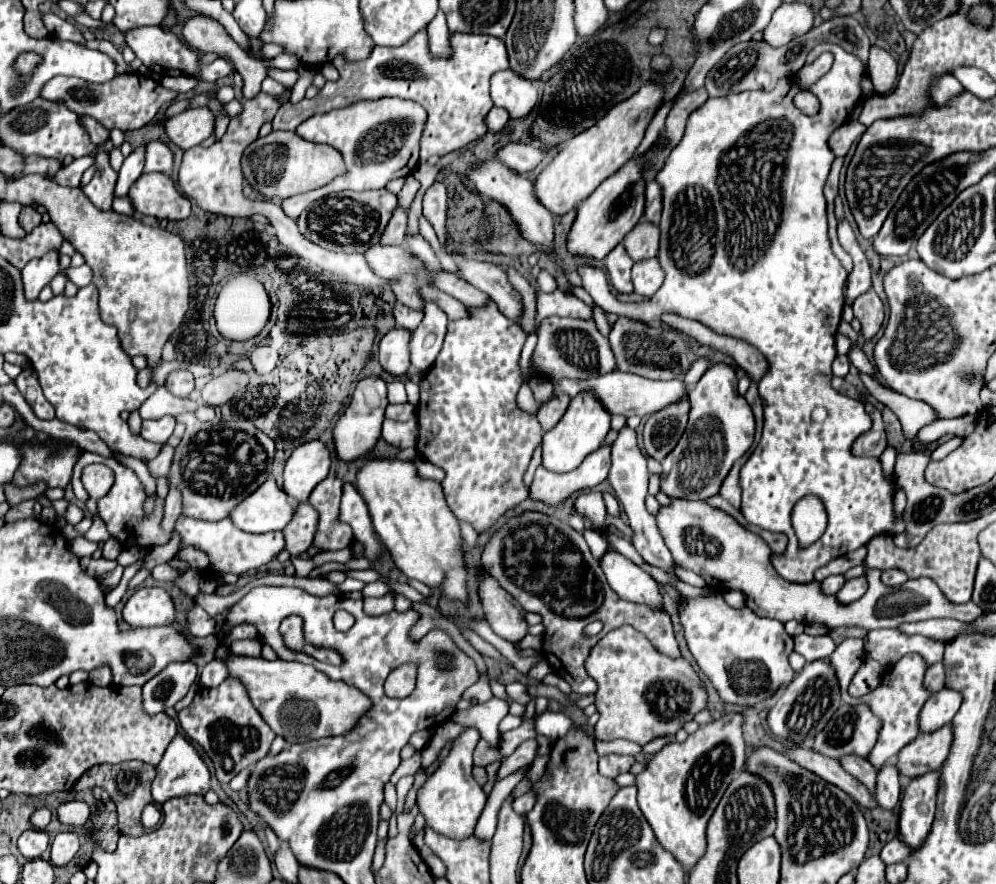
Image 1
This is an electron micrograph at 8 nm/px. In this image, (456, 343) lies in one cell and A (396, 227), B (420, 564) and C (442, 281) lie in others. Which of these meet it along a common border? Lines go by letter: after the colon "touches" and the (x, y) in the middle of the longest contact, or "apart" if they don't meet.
A: apart
B: touches (446, 502)
C: touches (480, 306)

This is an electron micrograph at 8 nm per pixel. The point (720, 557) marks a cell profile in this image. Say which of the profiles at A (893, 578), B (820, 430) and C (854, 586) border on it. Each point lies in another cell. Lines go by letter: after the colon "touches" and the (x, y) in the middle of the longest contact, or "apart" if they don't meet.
A: touches (888, 584)
B: touches (785, 578)
C: touches (858, 598)

